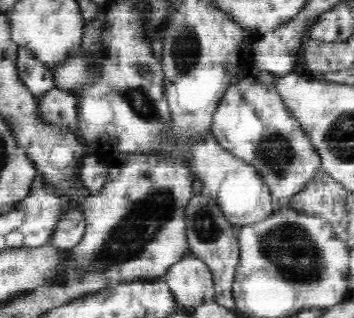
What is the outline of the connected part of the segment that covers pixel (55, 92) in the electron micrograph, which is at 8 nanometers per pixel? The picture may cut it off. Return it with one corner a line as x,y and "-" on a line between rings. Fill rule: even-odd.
54,87
52,90
38,96
38,113
44,121
50,123
74,124
79,111
79,99
70,89

